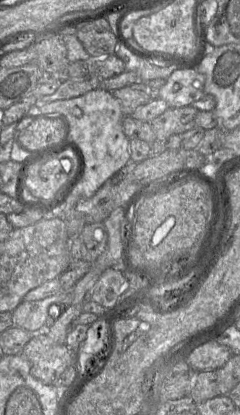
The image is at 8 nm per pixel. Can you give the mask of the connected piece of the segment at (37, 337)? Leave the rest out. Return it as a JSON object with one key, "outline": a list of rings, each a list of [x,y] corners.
{"outline":[[[45,332],[32,335],[21,355],[30,362],[31,375],[46,385],[52,385],[76,361],[75,351],[53,342]]]}

